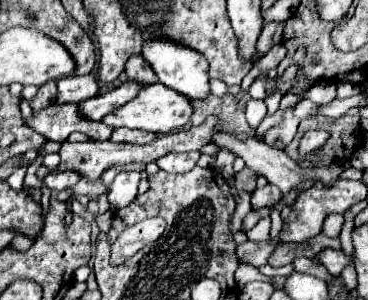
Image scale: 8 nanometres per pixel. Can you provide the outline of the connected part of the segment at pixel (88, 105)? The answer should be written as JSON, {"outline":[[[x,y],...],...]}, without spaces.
{"outline":[[[124,81],[120,87],[108,91],[108,93],[100,93],[92,99],[86,99],[80,103],[80,113],[88,119],[100,121],[104,115],[116,111],[118,107],[126,105],[128,101],[132,101],[132,97],[136,97],[136,93],[140,93],[142,85],[136,85],[136,81]]]}

